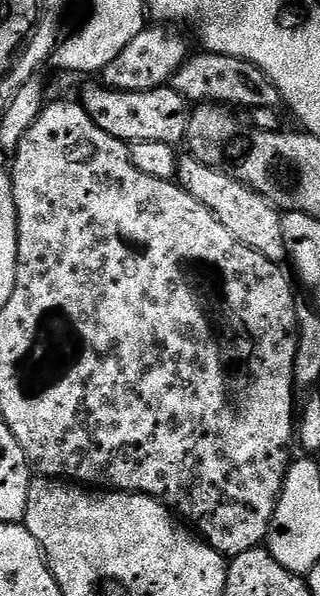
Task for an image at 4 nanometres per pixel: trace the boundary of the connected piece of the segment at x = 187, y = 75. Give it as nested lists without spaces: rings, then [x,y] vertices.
[[[191,53],[176,68],[168,85],[191,104],[225,104],[231,108],[243,108],[247,111],[258,108],[275,108],[279,105],[280,95],[274,83],[260,68],[242,58],[233,58],[227,54]]]

